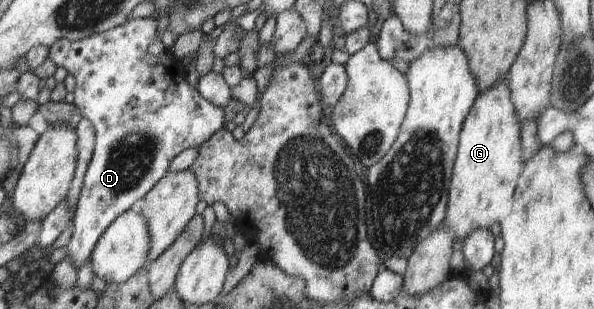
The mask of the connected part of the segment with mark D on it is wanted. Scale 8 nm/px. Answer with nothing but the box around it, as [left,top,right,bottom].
[49,18,224,270]

